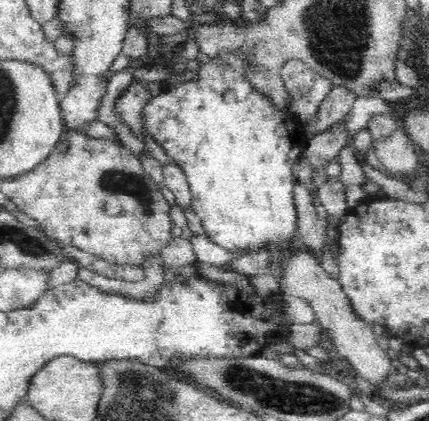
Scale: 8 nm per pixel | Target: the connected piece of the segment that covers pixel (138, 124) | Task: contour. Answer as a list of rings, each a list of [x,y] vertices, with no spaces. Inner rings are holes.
[[[135,80],[117,101],[117,116],[131,128],[133,134],[139,136],[139,139],[140,133],[145,130],[142,123],[142,107],[153,97],[147,90],[147,84],[148,82]]]

